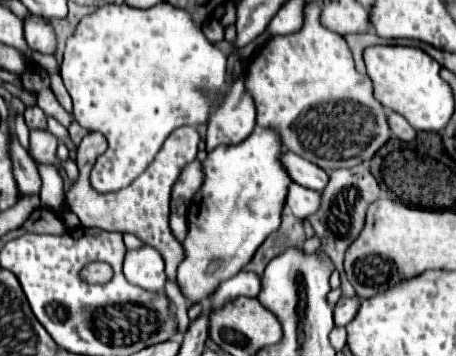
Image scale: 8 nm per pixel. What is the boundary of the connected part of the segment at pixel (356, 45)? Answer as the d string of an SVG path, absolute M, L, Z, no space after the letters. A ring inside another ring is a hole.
M367 32L367 34L347 34L345 36L351 52L353 52L353 58L355 58L355 66L359 72L365 72L365 62L363 62L363 50L369 48L369 46L375 46L375 44L403 44L403 40L385 40L385 38L379 38L377 34L373 32Z

